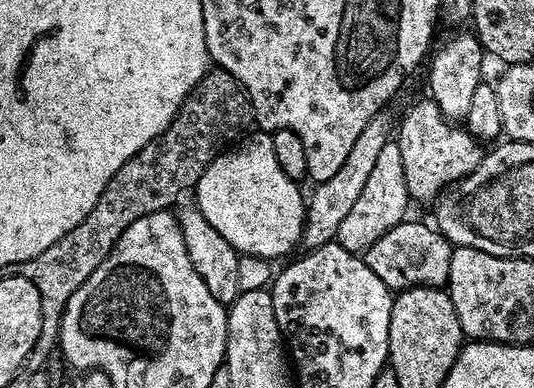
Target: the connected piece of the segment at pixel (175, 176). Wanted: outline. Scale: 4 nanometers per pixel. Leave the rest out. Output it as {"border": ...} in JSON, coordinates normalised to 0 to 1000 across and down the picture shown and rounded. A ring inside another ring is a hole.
{"border":[[[388,180],[386,196],[363,222],[348,258],[337,271],[326,309],[290,358],[277,363],[277,374],[270,374],[270,384],[257,389],[245,410],[232,415],[232,425],[225,425],[225,436],[217,436],[210,466],[202,466],[202,477],[195,477],[195,497],[187,497],[184,526],[176,531],[172,549],[165,549],[165,559],[157,559],[157,570],[150,570],[150,580],[142,580],[125,606],[112,611],[112,621],[105,621],[90,642],[82,642],[82,652],[34,678],[34,704],[45,704],[52,714],[52,735],[64,735],[71,745],[75,799],[81,807],[116,804],[124,791],[124,778],[135,765],[135,755],[142,755],[142,745],[150,735],[157,735],[157,724],[165,724],[165,714],[172,714],[172,704],[180,704],[187,673],[195,673],[195,662],[202,662],[202,652],[210,652],[210,642],[217,631],[217,621],[225,621],[232,590],[240,590],[240,580],[247,580],[247,570],[255,570],[262,559],[277,559],[277,549],[318,544],[324,523],[354,482],[356,490],[369,485],[371,459],[378,454],[382,436],[390,436],[393,418],[418,397],[427,374],[436,371],[463,335],[463,330],[459,332],[461,314],[466,320],[470,307],[468,255],[449,219],[449,209],[442,209],[442,198],[434,198],[434,188],[425,183]]]}

